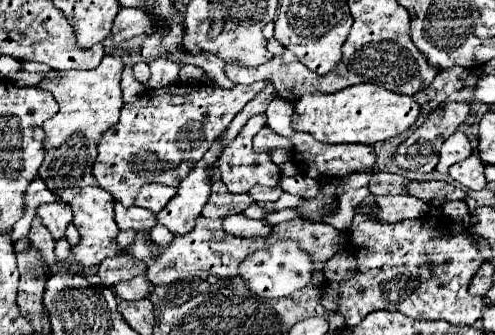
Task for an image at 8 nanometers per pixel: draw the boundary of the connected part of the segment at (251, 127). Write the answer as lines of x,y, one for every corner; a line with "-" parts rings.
255,115
247,121
247,125
239,131
239,135
223,149
217,165
221,171
221,179
227,185
227,189
231,193
247,193
253,185
265,185
265,187
275,187
281,179
281,169
271,161
271,153
267,151
253,151
253,137
259,133
259,129
263,129
267,125
267,117

